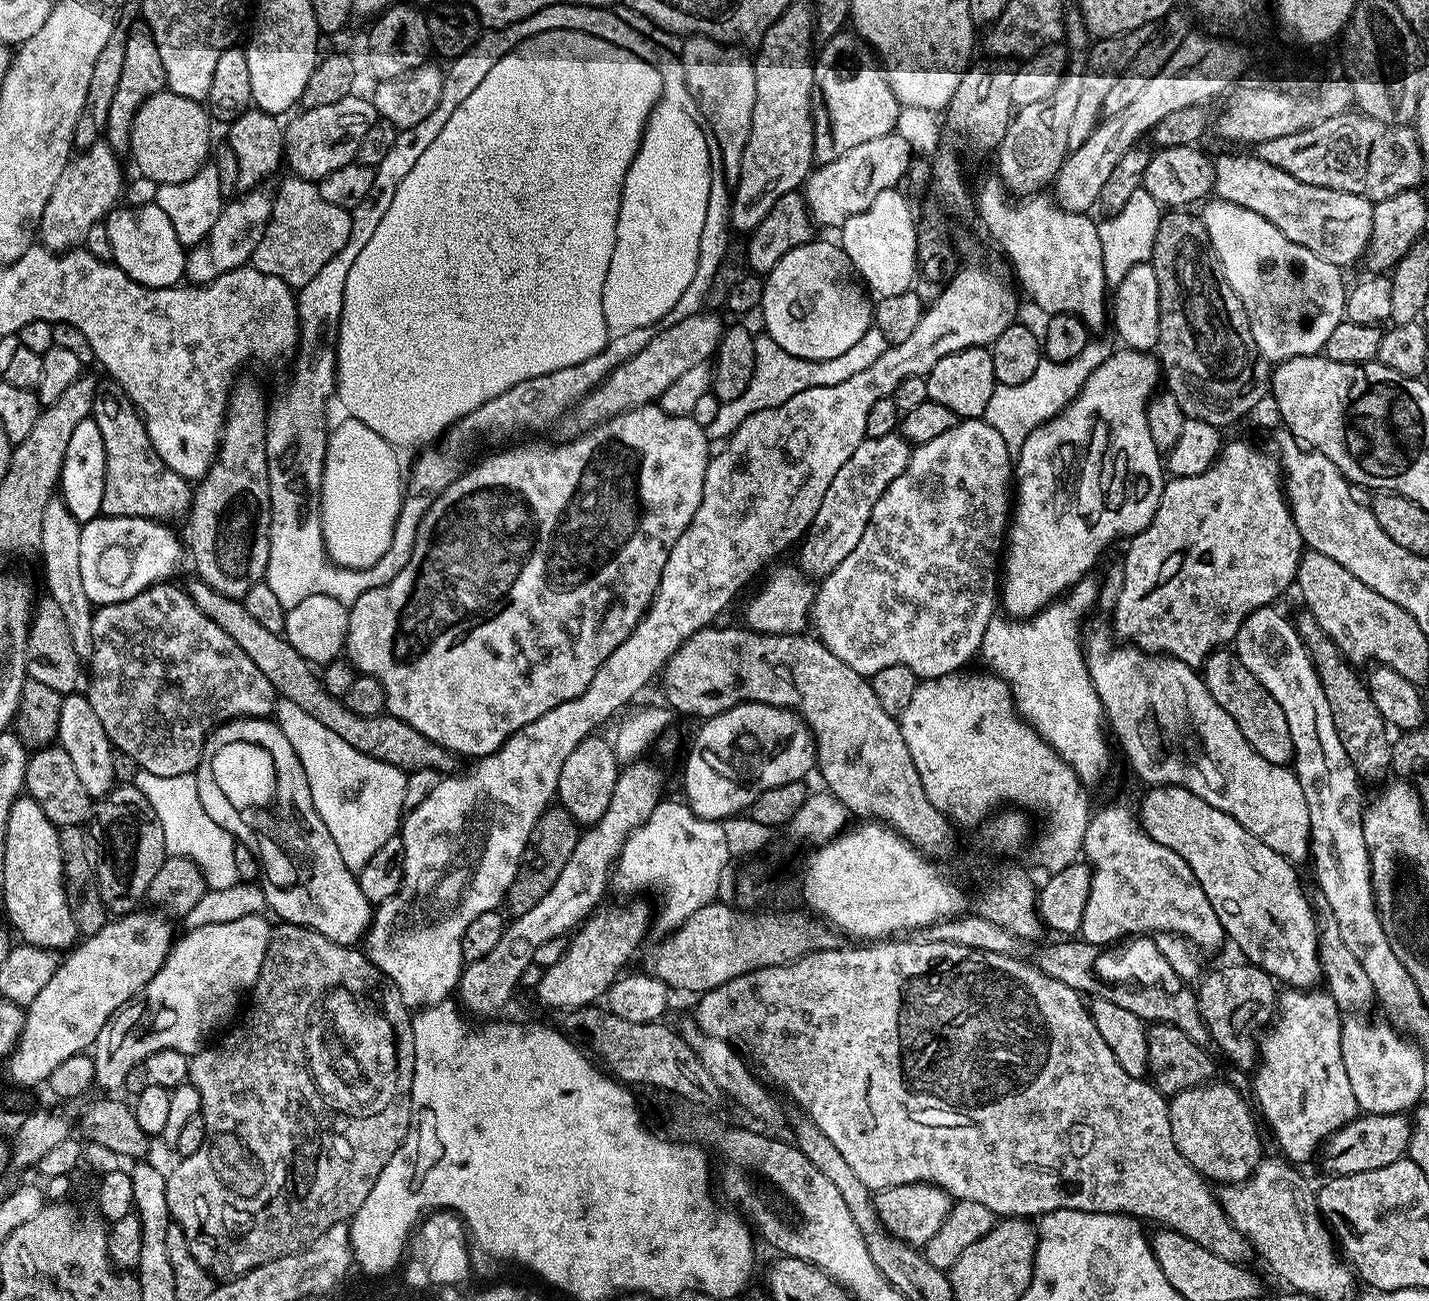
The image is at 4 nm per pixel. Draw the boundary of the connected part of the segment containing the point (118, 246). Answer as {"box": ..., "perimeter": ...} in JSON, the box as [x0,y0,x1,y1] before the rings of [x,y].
{"box":[106,203,186,285],"perimeter":[[[156,203],[138,206],[127,211],[113,210],[106,217],[116,267],[123,268],[127,276],[132,277],[132,280],[139,284],[179,285],[185,279],[182,255],[186,248],[185,245],[178,242],[176,236],[172,235],[170,218],[162,214],[162,210]]]}

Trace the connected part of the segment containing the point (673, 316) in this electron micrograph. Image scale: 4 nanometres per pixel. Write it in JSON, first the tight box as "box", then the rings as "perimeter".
{"box":[608,192,732,362],"perimeter":[[[710,192],[709,201],[707,202],[705,225],[702,226],[701,241],[699,243],[698,267],[694,272],[694,277],[690,280],[690,285],[686,286],[685,293],[675,302],[670,312],[662,317],[658,322],[652,323],[650,326],[635,327],[632,330],[626,328],[608,328],[609,339],[628,340],[628,348],[632,348],[631,352],[624,352],[620,359],[625,362],[638,352],[650,340],[650,338],[658,335],[662,330],[669,329],[674,322],[683,320],[683,318],[692,317],[694,313],[703,309],[704,298],[706,292],[710,288],[710,283],[714,280],[715,271],[721,265],[722,258],[730,250],[730,236],[732,236],[730,225],[730,205],[731,193],[720,196],[720,192]]]}

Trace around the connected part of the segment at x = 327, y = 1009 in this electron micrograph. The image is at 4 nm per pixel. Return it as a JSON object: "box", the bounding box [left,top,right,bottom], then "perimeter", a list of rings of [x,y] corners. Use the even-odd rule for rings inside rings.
{"box":[164,923,412,1281],"perimeter":[[[277,923],[270,946],[266,950],[266,958],[262,962],[260,977],[257,978],[255,986],[250,989],[252,1005],[249,1006],[244,1021],[221,1044],[216,1044],[213,1048],[211,1046],[201,1048],[188,1061],[188,1080],[194,1086],[194,1090],[198,1090],[199,1116],[206,1122],[206,1142],[198,1149],[198,1154],[183,1157],[179,1161],[180,1165],[172,1173],[170,1171],[167,1173],[164,1181],[166,1202],[169,1217],[174,1221],[175,1227],[183,1230],[184,1237],[188,1240],[190,1254],[194,1256],[198,1266],[206,1269],[217,1281],[232,1280],[235,1276],[246,1274],[266,1262],[274,1262],[274,1258],[300,1252],[310,1247],[322,1234],[326,1234],[330,1226],[351,1221],[362,1206],[362,1202],[366,1202],[370,1190],[374,1190],[374,1182],[378,1182],[378,1174],[382,1174],[386,1162],[394,1158],[394,1154],[406,1138],[408,1128],[412,1124],[412,1090],[406,1090],[406,1088],[412,1088],[412,1086],[406,1086],[406,1082],[409,1082],[406,1070],[402,1070],[402,1074],[398,1076],[396,1074],[398,1070],[390,1070],[392,1066],[386,1066],[386,1062],[384,1066],[376,1066],[378,1062],[374,1058],[374,1052],[370,1052],[370,1048],[380,1048],[380,1050],[392,1048],[392,1044],[388,1042],[388,1036],[384,1036],[384,1042],[380,1042],[378,1046],[376,1044],[366,1046],[368,1038],[362,1036],[364,1030],[358,1028],[360,1022],[368,1022],[368,1020],[362,1016],[360,1006],[352,998],[350,990],[360,990],[364,976],[372,976],[370,978],[372,984],[382,983],[380,973],[376,971],[373,964],[369,964],[367,956],[359,947],[330,942],[330,938],[297,924]],[[338,1046],[348,1046],[350,1052],[356,1054],[356,1058],[362,1062],[366,1070],[366,1082],[362,1086],[352,1088],[350,1084],[346,1084],[346,1080],[342,1080],[342,1070],[338,1066],[338,1050],[340,1050]]]}

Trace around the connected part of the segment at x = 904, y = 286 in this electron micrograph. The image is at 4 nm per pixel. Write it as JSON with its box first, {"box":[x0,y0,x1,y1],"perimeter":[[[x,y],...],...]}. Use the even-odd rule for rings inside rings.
{"box":[838,188,918,297],"perimeter":[[[883,188],[870,202],[866,210],[849,216],[848,220],[838,229],[838,243],[844,253],[850,258],[853,269],[858,273],[859,279],[866,285],[869,293],[877,297],[889,296],[895,292],[907,292],[913,287],[912,279],[918,276],[918,261],[916,258],[916,237],[918,223],[912,217],[912,208],[908,205],[906,197],[896,188]]]}

